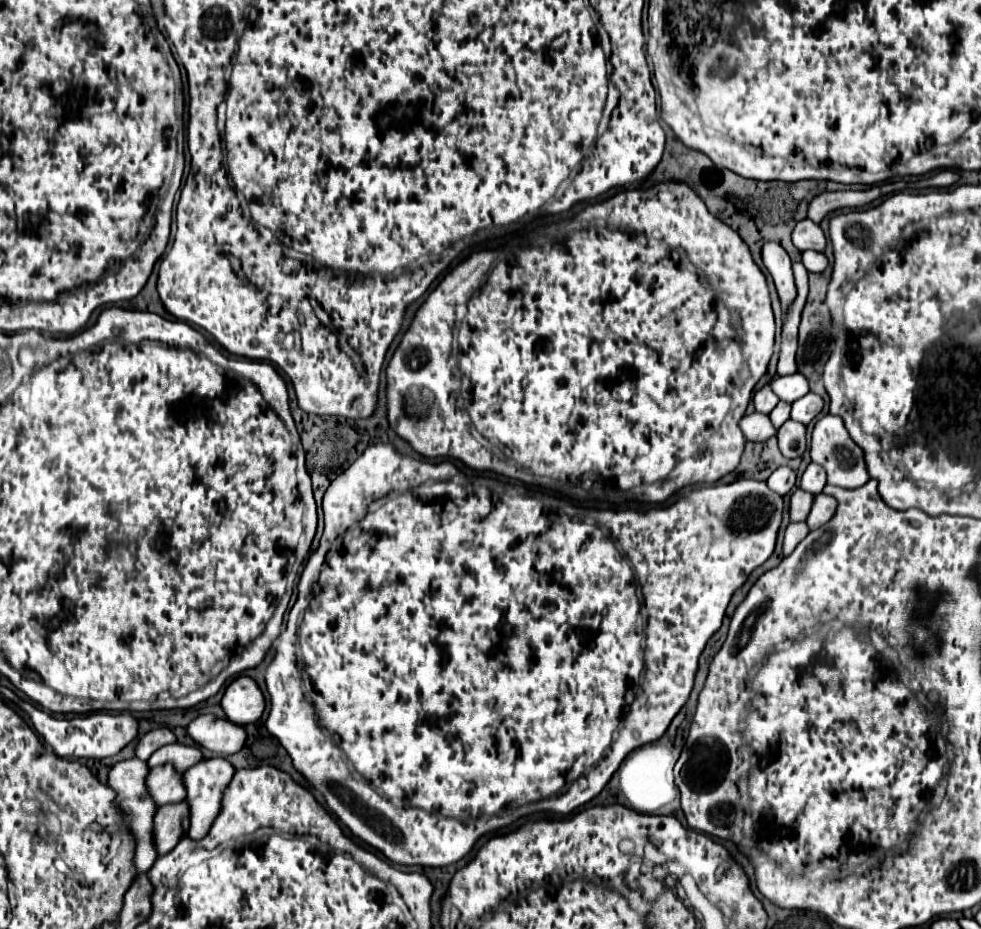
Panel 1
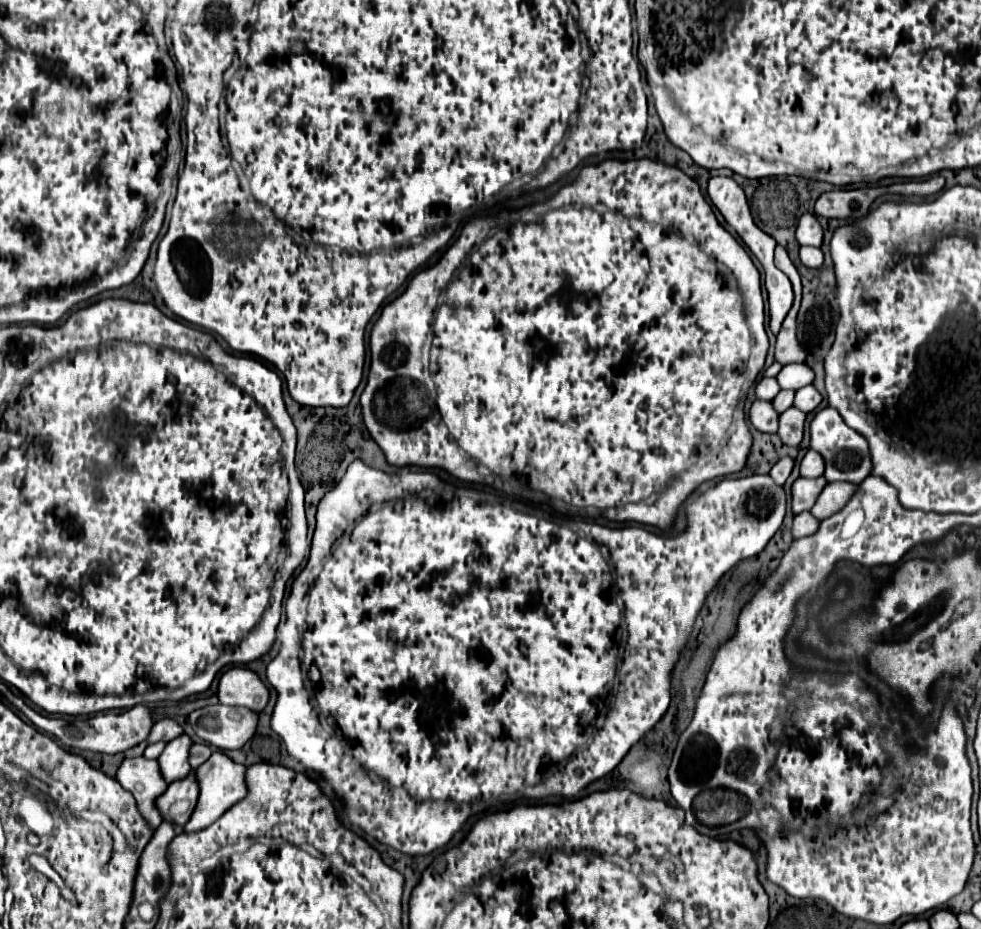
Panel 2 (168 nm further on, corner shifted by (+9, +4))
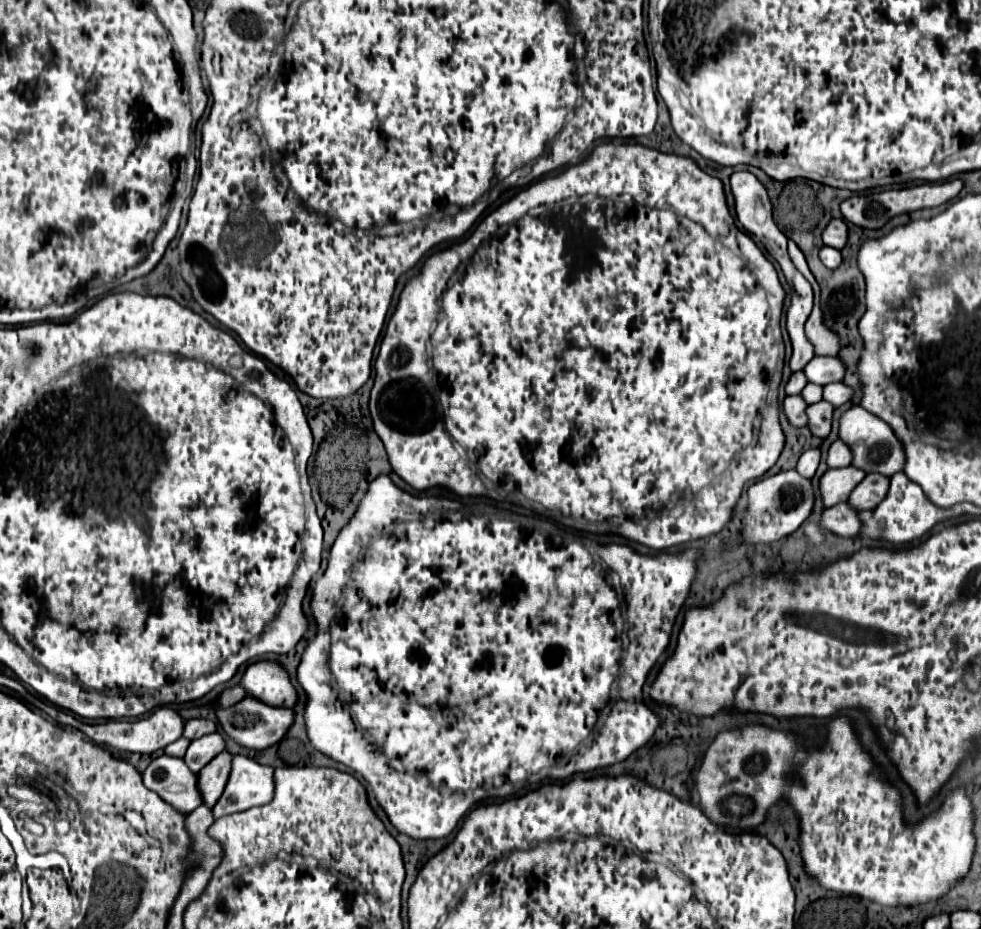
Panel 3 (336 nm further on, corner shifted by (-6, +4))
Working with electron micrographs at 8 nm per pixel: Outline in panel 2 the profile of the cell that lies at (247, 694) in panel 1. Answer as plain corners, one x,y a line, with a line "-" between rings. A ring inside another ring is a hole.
231,667
219,679
219,701
223,705
241,705
255,713
269,701
269,689
259,675
247,667

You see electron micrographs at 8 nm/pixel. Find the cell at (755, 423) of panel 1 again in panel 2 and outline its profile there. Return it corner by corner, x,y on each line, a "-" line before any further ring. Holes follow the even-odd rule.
757,399
749,411
749,419
755,425
755,429
765,433
777,433
779,429
779,413
775,411
771,401

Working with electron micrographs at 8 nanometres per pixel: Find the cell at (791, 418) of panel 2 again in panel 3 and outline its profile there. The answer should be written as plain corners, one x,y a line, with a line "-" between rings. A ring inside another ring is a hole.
818,401
814,405
808,405
806,415
808,415
808,429
812,435
820,439
828,437
832,429
832,411
834,407
828,401

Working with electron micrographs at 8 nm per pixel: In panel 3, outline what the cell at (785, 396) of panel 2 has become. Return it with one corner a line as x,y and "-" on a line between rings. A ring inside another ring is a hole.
808,383
808,385
802,389
800,395
804,397
804,401
806,401
808,405
810,405
810,403
818,403
818,401
822,399
822,387

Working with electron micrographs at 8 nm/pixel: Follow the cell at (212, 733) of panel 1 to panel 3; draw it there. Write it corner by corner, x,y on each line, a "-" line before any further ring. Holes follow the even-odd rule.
246,697
240,703
226,707
226,709
218,709
216,711
218,723
222,727
222,731
234,739
238,745
248,747
248,749
266,749
274,743
278,743
284,733
288,731
288,727
292,725
292,709
284,709
284,707
270,707
254,697

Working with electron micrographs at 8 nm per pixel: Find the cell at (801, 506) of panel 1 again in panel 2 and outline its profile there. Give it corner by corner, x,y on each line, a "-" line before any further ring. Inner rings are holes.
799,477
793,483
793,513
797,515
805,509
811,509
825,485
827,485
825,477
817,477
817,479

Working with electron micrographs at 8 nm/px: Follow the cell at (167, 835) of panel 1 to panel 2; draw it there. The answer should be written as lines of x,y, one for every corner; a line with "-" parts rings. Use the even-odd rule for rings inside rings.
191,771
187,777
173,781
167,787
167,791
157,799
157,807
161,809
165,821
185,825
197,805
197,797
199,797
199,785
195,773
-
177,805
183,805
183,811
179,811

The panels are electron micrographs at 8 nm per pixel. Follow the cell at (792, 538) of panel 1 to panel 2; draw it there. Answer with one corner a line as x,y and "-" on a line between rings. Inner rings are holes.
803,511
803,513
795,515
795,521
793,521
793,537
795,539
809,537
817,529
819,529
819,519
815,519
809,511

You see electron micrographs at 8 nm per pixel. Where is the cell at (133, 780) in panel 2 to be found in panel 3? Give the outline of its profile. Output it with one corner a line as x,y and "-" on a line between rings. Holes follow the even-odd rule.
160,755
142,773
144,785
158,793
176,811
188,815
192,809
202,805
196,789
196,775
186,767
182,759

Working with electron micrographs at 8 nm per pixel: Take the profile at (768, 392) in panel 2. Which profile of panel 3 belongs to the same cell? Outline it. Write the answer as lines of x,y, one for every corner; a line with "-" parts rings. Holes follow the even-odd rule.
798,371
798,373
792,373
792,377
790,377
790,381
786,383
786,395
800,395
800,391
806,387
806,377
804,377
804,373
802,371

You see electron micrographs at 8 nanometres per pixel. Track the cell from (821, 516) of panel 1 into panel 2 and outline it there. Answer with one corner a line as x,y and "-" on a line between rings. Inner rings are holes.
829,483
821,497
817,499
817,503
813,505
811,513
817,517
817,519
825,519
825,517
831,517
833,513
841,511
849,499
855,495
859,487
855,483

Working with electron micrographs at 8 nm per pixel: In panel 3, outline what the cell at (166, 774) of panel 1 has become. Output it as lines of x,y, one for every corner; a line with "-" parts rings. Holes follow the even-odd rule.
218,733
204,735
200,739
194,739
184,755
184,761
192,773
198,773
206,763
210,763
218,753
224,751
224,739

